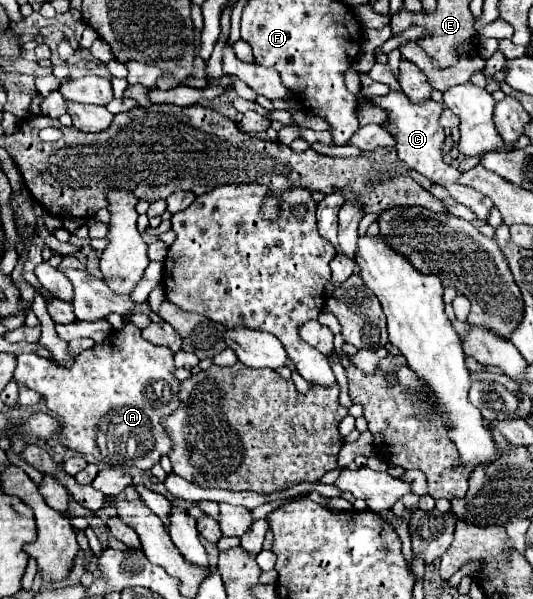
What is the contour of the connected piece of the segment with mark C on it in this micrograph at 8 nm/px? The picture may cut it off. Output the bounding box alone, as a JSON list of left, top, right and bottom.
[370,92,492,222]

